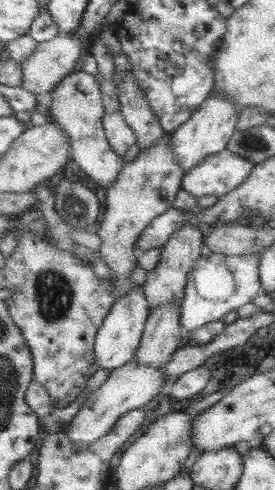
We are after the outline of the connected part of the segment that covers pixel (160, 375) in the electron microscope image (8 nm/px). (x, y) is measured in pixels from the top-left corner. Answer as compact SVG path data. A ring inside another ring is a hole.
M132 360L127 366L119 367L112 372L110 379L100 389L93 391L80 413L70 423L67 430L72 443L78 449L91 446L112 433L120 418L134 410L142 410L144 405L162 395L166 387L167 373L163 368L143 366L138 360Z

